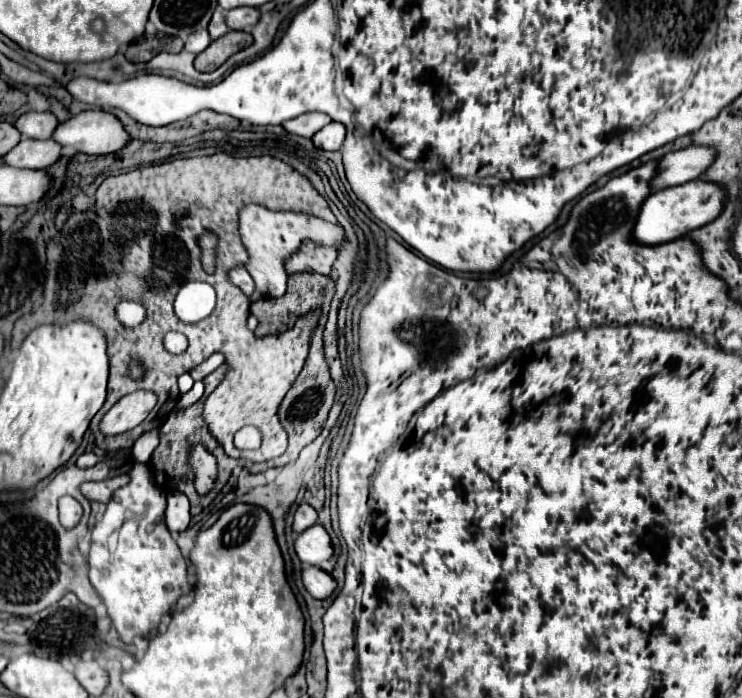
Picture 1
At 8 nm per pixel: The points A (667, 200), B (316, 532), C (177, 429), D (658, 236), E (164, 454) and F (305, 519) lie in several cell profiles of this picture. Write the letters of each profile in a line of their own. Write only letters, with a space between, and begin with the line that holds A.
A D
B
C E
F

